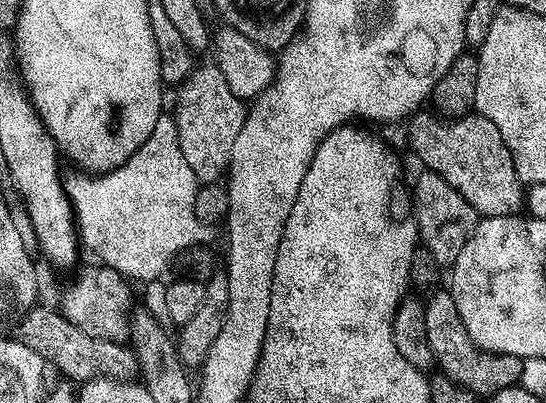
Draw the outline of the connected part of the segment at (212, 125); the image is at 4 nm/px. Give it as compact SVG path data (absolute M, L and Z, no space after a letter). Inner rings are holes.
M216 64L209 65L195 65L190 77L177 87L178 103L172 111L178 129L180 152L184 152L188 168L192 168L202 184L217 183L229 171L232 144L236 144L236 136L240 136L240 128L244 128L248 109L247 103L238 98L232 88L228 88L224 72L220 72Z

